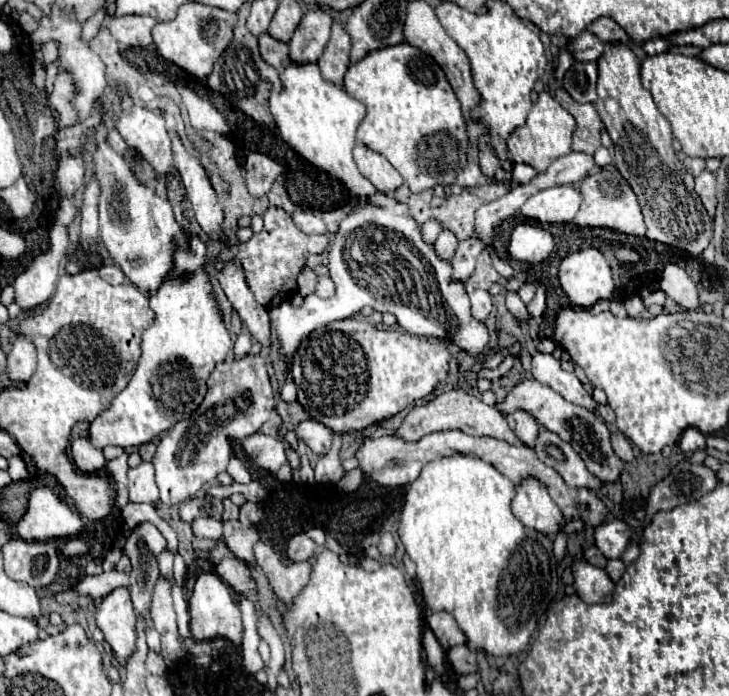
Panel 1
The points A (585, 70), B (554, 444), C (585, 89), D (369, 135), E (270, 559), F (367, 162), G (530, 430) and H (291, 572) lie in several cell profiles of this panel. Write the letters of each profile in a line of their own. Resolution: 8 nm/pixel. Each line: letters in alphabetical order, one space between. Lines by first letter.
A C
B
D
E H
F
G

